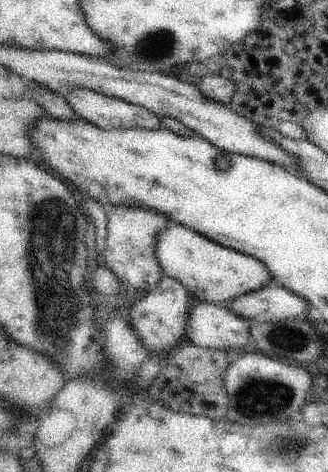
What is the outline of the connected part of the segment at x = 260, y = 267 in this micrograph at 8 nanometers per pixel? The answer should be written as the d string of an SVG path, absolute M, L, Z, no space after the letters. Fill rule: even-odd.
M173 224L164 231L159 237L156 255L164 267L165 277L182 281L198 302L226 305L234 299L274 284L274 275L264 261L238 249L220 245L220 242L212 241L204 233L198 233L186 225Z

